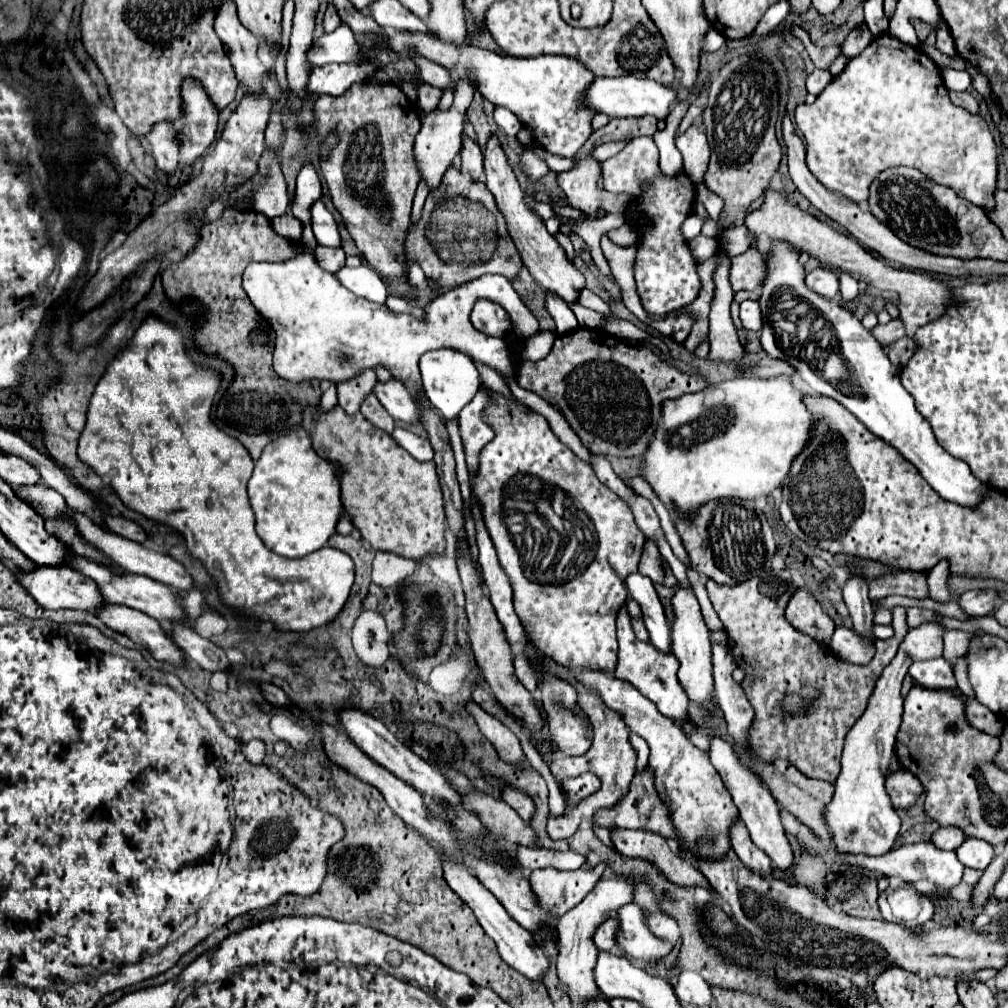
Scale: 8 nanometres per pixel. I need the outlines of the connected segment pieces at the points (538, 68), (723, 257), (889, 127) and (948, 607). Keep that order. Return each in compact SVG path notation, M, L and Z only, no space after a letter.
M396 33L388 37L390 47L396 53L404 53L408 43L414 43L420 55L444 65L446 69L456 69L458 77L464 73L474 73L478 91L484 99L494 105L510 109L524 127L532 129L534 145L546 149L558 157L572 157L592 135L594 111L584 107L584 91L592 83L594 75L578 59L566 55L538 55L532 59L512 59L510 55L492 53L480 47L458 47L434 39L430 33Z
M718 253L720 265L714 273L716 283L716 297L710 309L710 357L712 359L738 359L744 353L744 347L738 341L736 327L730 319L730 303L734 291L728 281L730 273L730 259L726 253Z
M890 33L874 37L856 59L850 59L846 69L824 87L812 105L798 105L794 123L806 143L806 161L812 175L824 187L854 203L868 199L868 187L880 171L904 165L922 171L934 183L952 187L956 195L968 199L972 205L994 211L998 153L988 123L980 115L970 115L962 107L952 105L938 65L920 47L906 45Z
M951 600L944 604L938 603L938 609L936 609L936 612L945 616L954 617L961 621L968 620L970 618L966 613L964 613L958 602L955 600Z

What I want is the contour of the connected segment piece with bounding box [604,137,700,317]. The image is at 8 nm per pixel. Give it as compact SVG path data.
M636 137L618 155L606 159L606 163L604 163L604 187L610 193L628 193L632 199L638 201L640 215L634 223L634 231L642 239L640 239L640 247L638 247L636 259L634 259L634 279L636 279L638 295L642 299L644 309L650 315L664 317L670 311L682 309L688 303L692 303L696 299L696 295L700 293L700 277L696 271L698 263L692 257L688 241L682 235L682 223L688 215L692 215L694 199L696 199L696 189L694 189L694 183L690 181L690 177L686 173L680 173L674 177L662 175L660 165L658 165L658 147L656 147L654 139L652 137Z

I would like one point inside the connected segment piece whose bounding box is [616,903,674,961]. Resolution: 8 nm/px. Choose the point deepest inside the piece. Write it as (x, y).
(637, 940)

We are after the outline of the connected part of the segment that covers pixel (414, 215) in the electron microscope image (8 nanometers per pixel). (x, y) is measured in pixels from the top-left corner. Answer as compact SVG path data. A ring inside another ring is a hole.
M423 181L419 182L416 190L416 195L414 197L411 213L412 225L418 225L418 221L420 221L424 203L428 195L429 193L428 187L426 187L426 183L424 183Z

